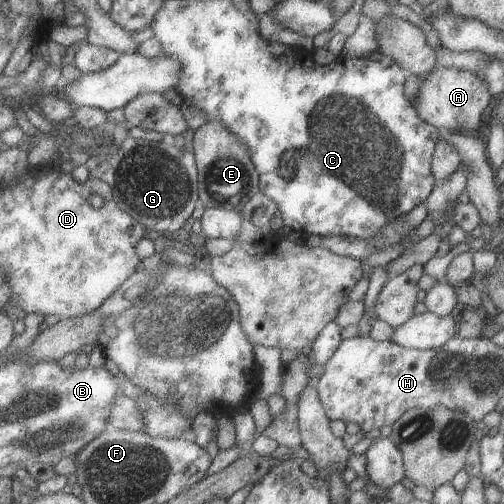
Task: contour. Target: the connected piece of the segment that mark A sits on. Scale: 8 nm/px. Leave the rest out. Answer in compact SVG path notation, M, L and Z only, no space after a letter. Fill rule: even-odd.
M439 66L422 79L422 88L415 106L421 119L439 130L475 133L483 124L483 114L493 106L494 96L477 72Z

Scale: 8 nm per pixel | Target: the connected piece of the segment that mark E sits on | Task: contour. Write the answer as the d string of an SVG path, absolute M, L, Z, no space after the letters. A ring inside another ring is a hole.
M219 122L205 123L194 132L194 148L198 170L200 173L200 201L206 209L212 207L235 208L242 212L247 202L261 191L260 173L255 167L250 151L246 148L243 138L236 137Z

